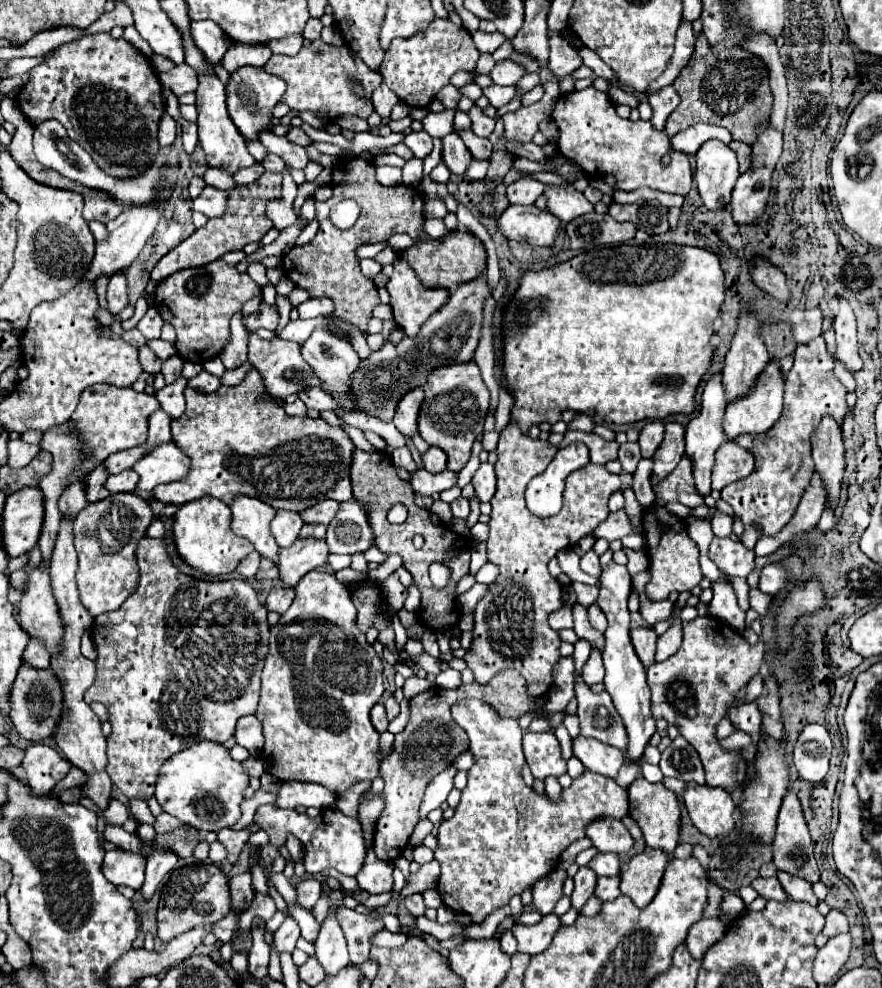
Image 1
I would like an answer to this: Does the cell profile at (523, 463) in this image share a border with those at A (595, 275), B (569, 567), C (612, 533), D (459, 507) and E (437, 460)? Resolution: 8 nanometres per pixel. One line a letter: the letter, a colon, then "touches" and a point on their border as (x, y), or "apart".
A: touches (518, 426)
B: touches (563, 549)
C: touches (600, 522)
D: apart
E: apart

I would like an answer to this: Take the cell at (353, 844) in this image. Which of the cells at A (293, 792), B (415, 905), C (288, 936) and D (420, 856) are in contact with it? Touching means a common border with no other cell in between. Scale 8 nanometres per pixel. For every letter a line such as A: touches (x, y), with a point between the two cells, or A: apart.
A: touches (282, 808)
B: apart
C: apart
D: apart

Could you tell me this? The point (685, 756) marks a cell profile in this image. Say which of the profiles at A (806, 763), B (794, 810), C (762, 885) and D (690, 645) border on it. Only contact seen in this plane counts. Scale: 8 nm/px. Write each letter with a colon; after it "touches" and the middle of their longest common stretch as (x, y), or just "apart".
A: apart
B: apart
C: apart
D: touches (698, 755)

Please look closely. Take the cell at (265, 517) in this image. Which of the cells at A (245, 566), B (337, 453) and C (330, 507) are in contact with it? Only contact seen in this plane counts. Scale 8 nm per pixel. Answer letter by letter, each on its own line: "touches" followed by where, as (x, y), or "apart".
A: touches (258, 552)
B: touches (254, 497)
C: apart

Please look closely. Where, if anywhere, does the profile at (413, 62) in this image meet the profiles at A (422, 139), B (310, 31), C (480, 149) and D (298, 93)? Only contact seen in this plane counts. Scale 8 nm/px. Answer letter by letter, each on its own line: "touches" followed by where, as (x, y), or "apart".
A: apart
B: apart
C: apart
D: touches (380, 75)

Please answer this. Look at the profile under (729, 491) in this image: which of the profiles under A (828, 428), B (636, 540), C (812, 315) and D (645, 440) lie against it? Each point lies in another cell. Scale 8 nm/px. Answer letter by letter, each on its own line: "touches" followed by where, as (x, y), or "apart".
A: touches (812, 432)
B: apart
C: touches (810, 340)
D: apart

